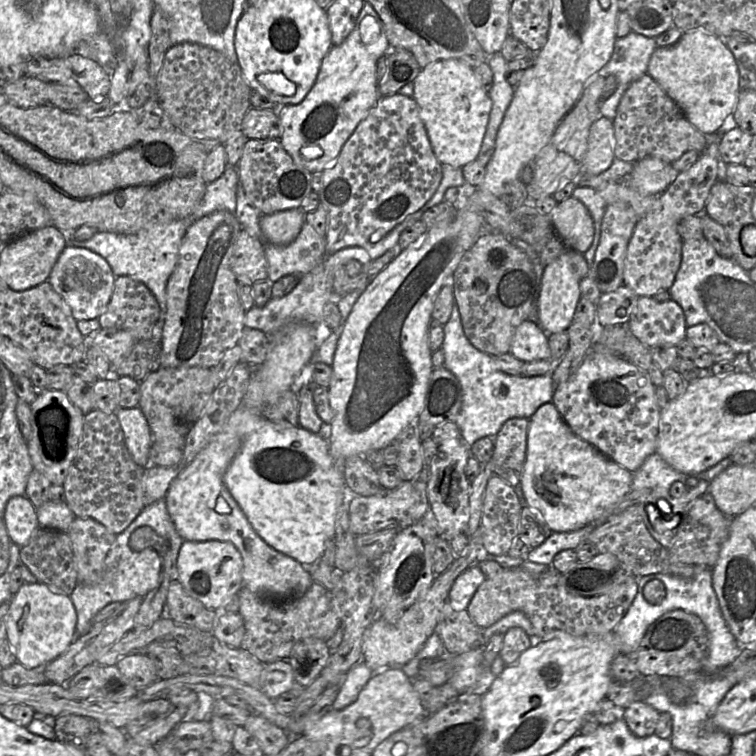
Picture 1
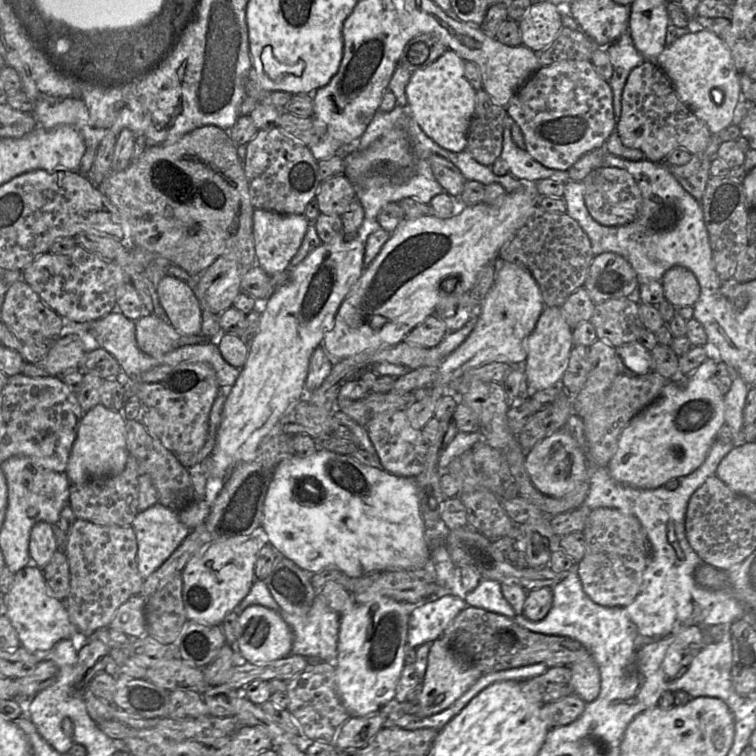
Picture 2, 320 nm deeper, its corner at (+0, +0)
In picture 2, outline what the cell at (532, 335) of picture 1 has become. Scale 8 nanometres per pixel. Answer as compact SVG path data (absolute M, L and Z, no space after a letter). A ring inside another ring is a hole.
M504 261L497 272L495 269L494 284L481 304L475 328L468 338L440 363L436 378L428 386L428 395L405 411L411 426L422 430L434 417L438 401L444 396L451 396L457 404L461 404L460 376L467 370L494 362L510 366L523 365L527 358L527 338L535 329L544 308L539 286L532 274L518 264Z

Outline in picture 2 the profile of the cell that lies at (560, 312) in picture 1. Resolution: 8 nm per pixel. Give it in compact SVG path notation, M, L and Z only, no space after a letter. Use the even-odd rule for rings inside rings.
M545 306L535 329L527 338L527 358L523 364L528 387L532 393L559 385L568 367L573 346L572 328L562 316L560 307Z

